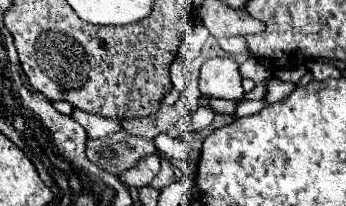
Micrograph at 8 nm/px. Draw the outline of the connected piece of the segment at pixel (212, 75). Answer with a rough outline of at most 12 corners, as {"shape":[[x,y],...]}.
{"shape":[[212,58],[200,68],[200,92],[242,100],[234,58]]}

